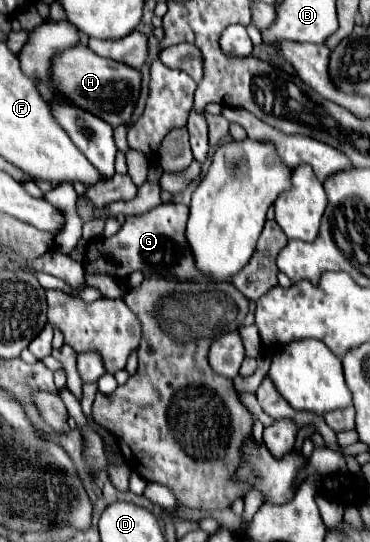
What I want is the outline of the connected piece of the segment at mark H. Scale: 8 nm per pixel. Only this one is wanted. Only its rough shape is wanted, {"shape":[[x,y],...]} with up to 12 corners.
{"shape":[[89,46],[61,52],[53,88],[129,124],[141,72]]}

